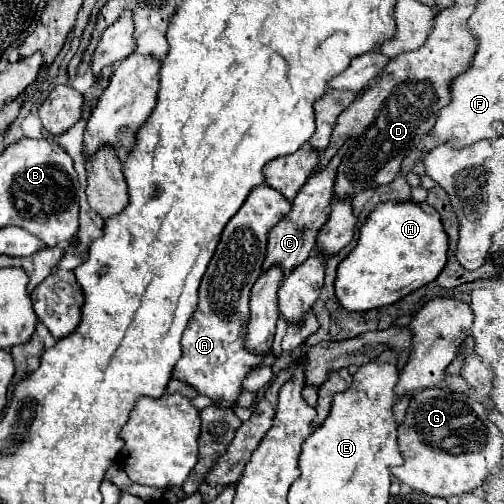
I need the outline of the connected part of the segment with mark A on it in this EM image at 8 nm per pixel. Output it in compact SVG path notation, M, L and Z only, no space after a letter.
M261 184L249 192L243 208L225 226L221 242L209 262L209 270L201 282L199 306L193 312L181 340L183 356L173 368L173 378L191 384L199 394L215 398L221 408L237 402L245 374L261 364L261 356L253 356L243 348L245 326L249 320L249 294L261 274L265 260L267 234L291 210L291 202L279 190Z

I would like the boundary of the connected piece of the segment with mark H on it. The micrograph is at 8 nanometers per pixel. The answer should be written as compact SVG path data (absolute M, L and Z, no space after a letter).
M383 202L361 226L357 246L339 264L335 294L349 312L389 306L409 292L433 282L447 262L447 234L439 212L419 202Z

